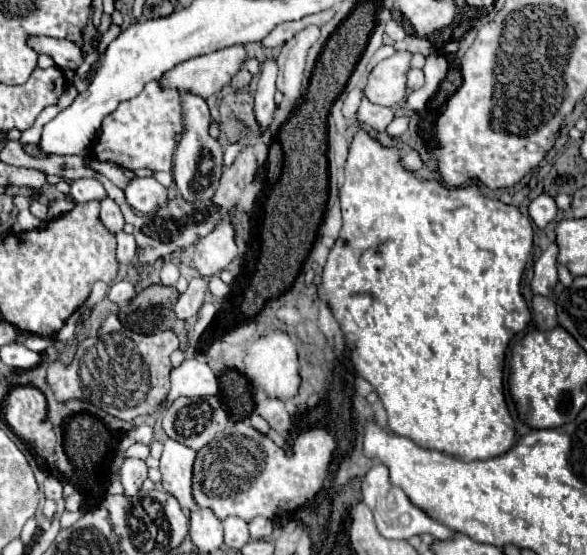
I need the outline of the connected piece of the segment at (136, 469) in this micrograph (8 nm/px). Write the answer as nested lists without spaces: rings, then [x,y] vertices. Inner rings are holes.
[[[127,458],[119,466],[119,474],[121,474],[121,484],[125,488],[125,496],[133,496],[139,492],[143,480],[147,478],[147,464],[139,458]]]

